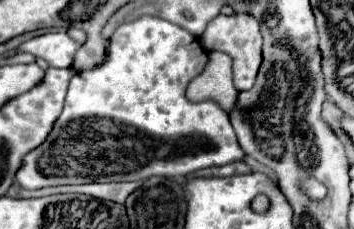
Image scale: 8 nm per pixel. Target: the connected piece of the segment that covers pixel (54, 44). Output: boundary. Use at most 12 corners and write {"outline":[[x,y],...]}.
{"outline":[[47,32],[19,44],[17,52],[69,68],[81,44],[67,32]]}

